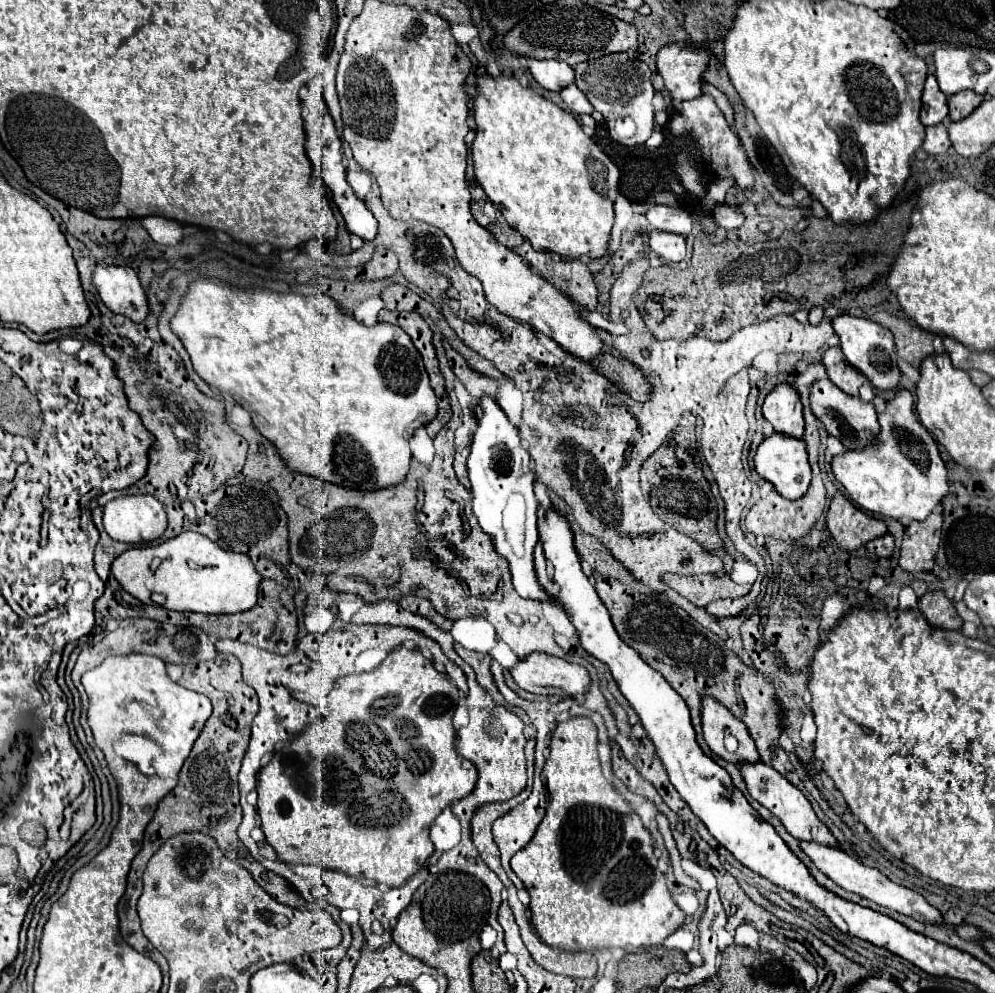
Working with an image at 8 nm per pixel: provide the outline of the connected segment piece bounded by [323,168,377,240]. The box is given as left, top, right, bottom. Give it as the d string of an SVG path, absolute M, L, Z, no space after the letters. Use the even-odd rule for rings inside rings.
M323 168L323 178L333 192L333 202L337 204L347 230L363 240L373 240L377 236L377 220L363 200L355 196L345 178L345 168Z

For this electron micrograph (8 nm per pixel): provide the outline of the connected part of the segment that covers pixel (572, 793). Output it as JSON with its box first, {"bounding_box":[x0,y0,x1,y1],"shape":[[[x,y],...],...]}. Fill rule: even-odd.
{"bounding_box":[511,718,685,952],"shape":[[[587,718],[559,722],[551,734],[549,758],[543,768],[549,792],[547,814],[533,840],[511,858],[513,872],[525,884],[531,904],[531,922],[539,938],[567,952],[591,948],[659,946],[683,922],[685,914],[673,902],[663,872],[657,870],[651,836],[627,800],[605,780],[597,758],[597,728]]]}

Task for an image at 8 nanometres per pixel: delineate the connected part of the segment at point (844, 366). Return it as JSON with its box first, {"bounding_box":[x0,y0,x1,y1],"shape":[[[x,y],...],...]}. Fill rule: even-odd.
{"bounding_box":[823,346,867,396],"shape":[[[839,346],[829,348],[823,354],[823,364],[827,368],[829,380],[837,388],[841,388],[849,396],[859,396],[859,388],[861,388],[861,384],[867,378],[857,368],[853,368],[851,364],[847,364],[847,360],[845,360],[845,356],[843,356],[843,352],[841,352]]]}

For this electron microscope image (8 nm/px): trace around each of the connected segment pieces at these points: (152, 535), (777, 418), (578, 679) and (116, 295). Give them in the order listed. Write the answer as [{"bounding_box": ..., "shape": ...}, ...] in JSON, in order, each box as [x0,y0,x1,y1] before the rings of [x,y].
[{"bounding_box":[103,496,167,544],"shape":[[[121,496],[105,506],[103,524],[107,534],[117,542],[147,544],[163,536],[167,514],[155,496]]]},{"bounding_box":[763,384,803,438],"shape":[[[779,384],[773,388],[773,392],[765,398],[763,416],[773,424],[775,432],[791,438],[803,436],[803,406],[799,394],[789,384]]]},{"bounding_box":[509,652,589,698],"shape":[[[531,652],[509,668],[509,672],[519,688],[533,694],[557,694],[561,698],[571,698],[589,690],[589,674],[583,666],[543,652]]]},{"bounding_box":[93,264,149,322],"shape":[[[97,264],[93,270],[93,284],[111,312],[123,314],[133,322],[141,322],[149,314],[147,294],[131,268]]]}]

